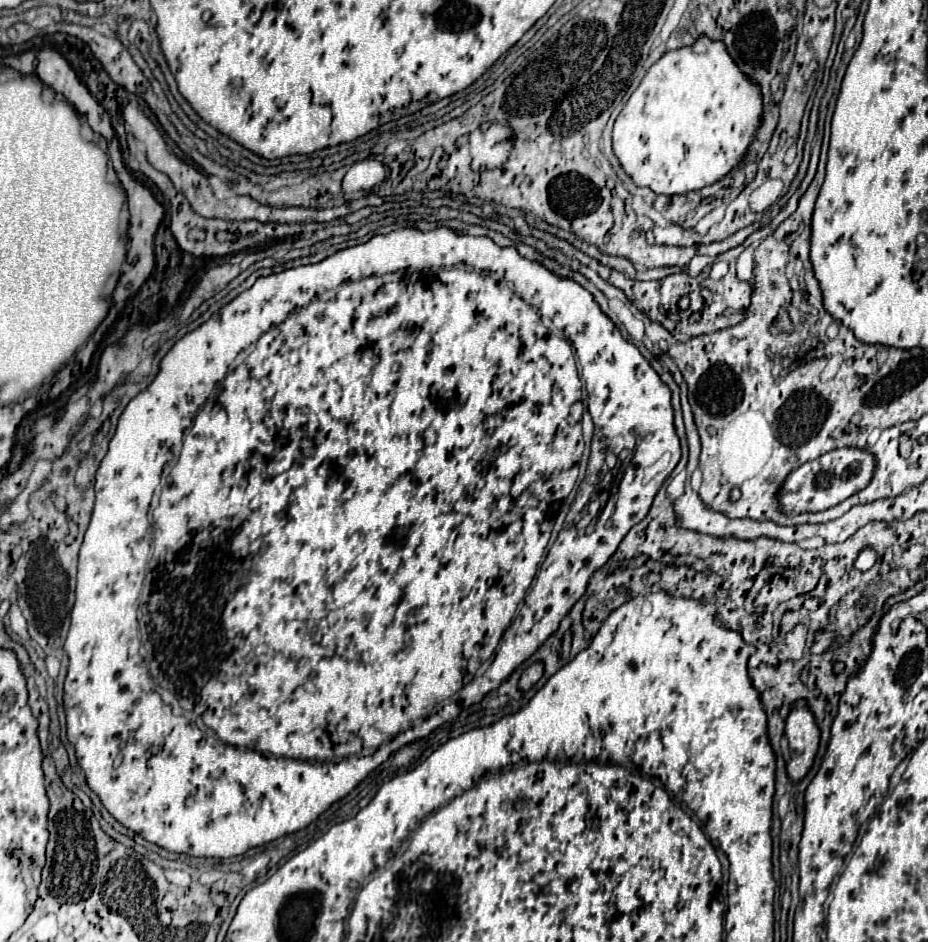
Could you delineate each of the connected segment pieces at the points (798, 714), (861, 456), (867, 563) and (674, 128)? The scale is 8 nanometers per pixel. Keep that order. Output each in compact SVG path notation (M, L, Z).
M799 699L791 707L785 721L785 737L791 747L787 773L789 773L789 779L799 781L811 769L817 747L819 747L819 727L815 725L813 713L809 711L805 699Z
M843 447L843 449L829 451L813 461L803 463L801 467L797 467L797 471L793 469L787 475L787 479L781 483L777 493L779 509L783 513L805 513L805 511L815 513L815 511L825 511L833 505L839 505L849 495L865 487L865 483L869 483L869 479L873 477L873 467L875 467L873 455L863 449Z
M865 549L865 551L859 553L859 557L855 561L855 569L867 571L867 569L871 569L875 565L875 561L877 561L877 553L873 549Z
M697 39L697 43L693 47L683 47L681 51L665 53L647 71L647 75L643 77L641 85L635 89L635 93L629 97L629 101L623 107L623 111L615 119L613 151L615 151L615 155L617 155L619 163L621 163L621 167L633 179L635 185L649 187L655 193L663 193L663 195L683 195L685 191L695 191L695 189L701 189L701 187L705 187L709 183L715 183L717 179L727 175L733 167L737 167L737 163L741 163L741 157L747 151L749 143L753 141L753 135L757 131L757 123L761 123L761 91L757 91L757 87L753 87L753 83L749 83L749 79L745 79L745 75L741 75L741 71L737 71L737 65L733 63L733 59L729 59L729 53L725 51L723 43L713 43L709 39Z

